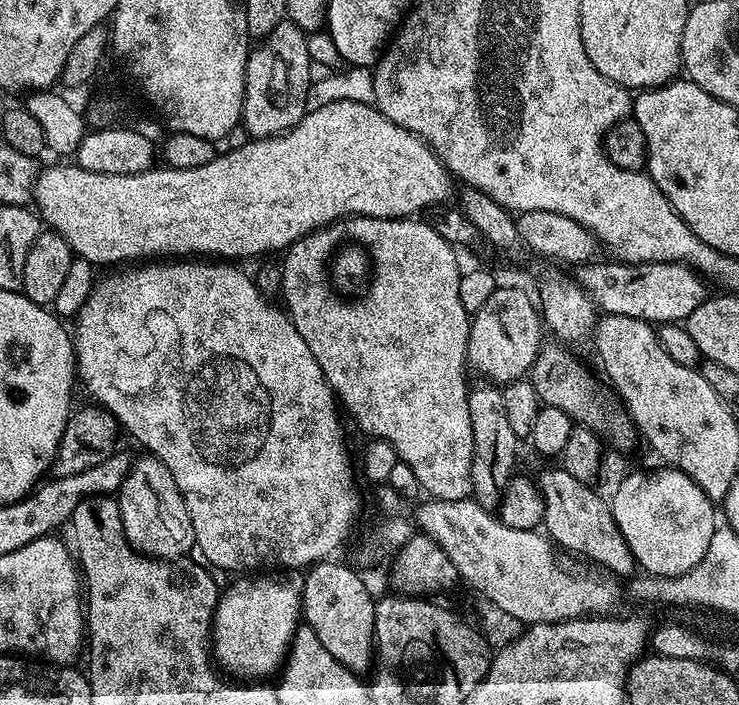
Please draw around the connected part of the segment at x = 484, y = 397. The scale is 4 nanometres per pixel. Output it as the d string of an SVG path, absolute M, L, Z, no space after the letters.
M480 382L468 394L470 406L470 430L472 431L472 496L489 510L500 503L504 487L512 479L516 468L516 444L518 437L510 427L506 415L506 402L502 402L502 391L491 382Z

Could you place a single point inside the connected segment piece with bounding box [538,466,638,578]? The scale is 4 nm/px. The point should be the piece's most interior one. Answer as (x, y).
(575, 516)

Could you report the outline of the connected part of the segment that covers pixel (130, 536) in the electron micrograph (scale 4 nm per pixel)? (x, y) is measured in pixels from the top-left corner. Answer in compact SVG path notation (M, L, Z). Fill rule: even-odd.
M140 454L133 459L132 469L122 482L118 499L124 533L128 543L137 552L161 560L170 560L193 551L192 523L186 510L186 502L178 486L174 486L170 470L166 470L166 466L157 456Z

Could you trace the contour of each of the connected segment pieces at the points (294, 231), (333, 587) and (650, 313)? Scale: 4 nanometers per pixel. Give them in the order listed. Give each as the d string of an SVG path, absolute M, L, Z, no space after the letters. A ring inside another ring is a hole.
M336 101L326 106L319 106L317 109L305 112L304 117L290 131L282 133L281 136L267 136L265 140L252 138L247 143L233 147L233 149L233 152L221 151L210 162L206 162L206 166L194 166L194 170L153 166L148 171L138 174L94 174L92 170L81 168L75 162L56 162L60 164L52 164L45 172L43 169L37 175L34 204L38 209L41 221L51 231L66 238L66 242L79 259L87 260L92 266L96 266L96 264L120 266L125 262L140 262L145 258L236 258L232 256L260 256L263 252L280 254L303 236L309 236L312 232L317 232L319 228L326 228L329 224L335 224L336 221L349 216L399 220L415 217L423 208L432 210L437 206L447 205L451 201L448 199L452 196L454 177L446 165L436 157L432 147L410 130L399 128L397 124L390 122L390 118L382 115L375 106L362 102Z
M332 558L322 560L303 573L302 620L314 634L318 634L318 642L322 642L338 662L345 664L351 672L364 674L374 664L376 600L354 569L334 561Z
M589 262L577 267L574 279L596 303L604 314L622 314L626 318L642 318L648 324L679 324L687 321L698 306L710 295L705 277L687 264L674 262L650 262L649 264L596 264ZM705 284L705 285L704 285Z

